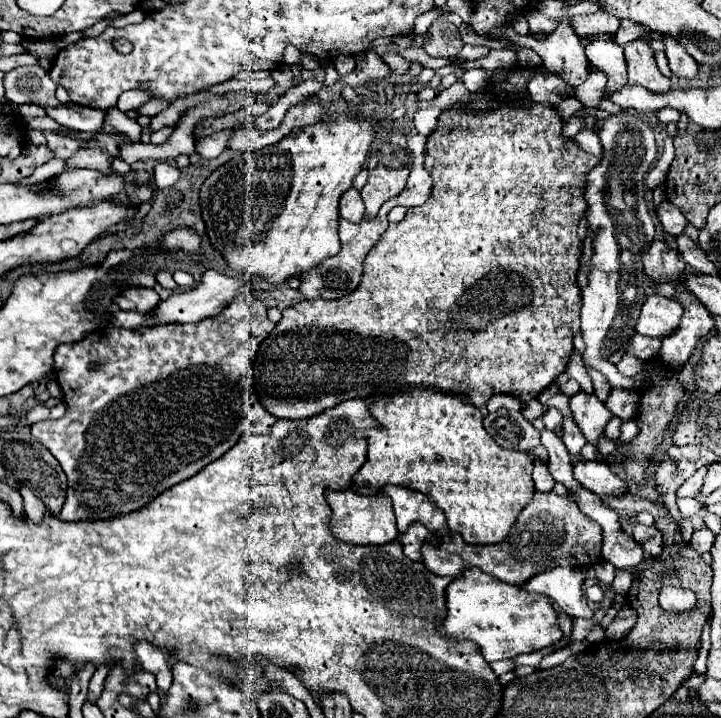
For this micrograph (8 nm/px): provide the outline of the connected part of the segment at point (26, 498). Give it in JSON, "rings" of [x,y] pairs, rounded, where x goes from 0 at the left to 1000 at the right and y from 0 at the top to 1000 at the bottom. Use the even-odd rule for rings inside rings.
{"rings":[[[32,674],[28,681],[28,688],[32,694],[36,719],[44,719],[44,727],[55,727],[55,721],[61,721],[61,719],[67,716],[64,702],[58,702],[58,696],[53,696],[44,684],[36,680]],[[47,716],[50,716],[50,719],[47,719]]]}

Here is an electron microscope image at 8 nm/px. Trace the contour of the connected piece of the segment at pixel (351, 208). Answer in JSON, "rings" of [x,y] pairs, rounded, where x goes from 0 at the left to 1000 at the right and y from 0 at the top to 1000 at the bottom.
{"rings":[[[485,262],[472,276],[472,301],[483,309],[499,309],[505,304],[505,281],[494,262]]]}

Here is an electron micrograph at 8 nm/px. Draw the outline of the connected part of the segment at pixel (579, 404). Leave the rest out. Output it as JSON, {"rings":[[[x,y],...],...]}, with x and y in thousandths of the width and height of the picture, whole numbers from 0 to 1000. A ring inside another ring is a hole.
{"rings":[[[802,546],[791,552],[791,571],[799,591],[807,596],[807,604],[818,618],[829,616],[829,607],[838,602],[838,593],[849,582],[849,574],[832,560],[827,549]]]}

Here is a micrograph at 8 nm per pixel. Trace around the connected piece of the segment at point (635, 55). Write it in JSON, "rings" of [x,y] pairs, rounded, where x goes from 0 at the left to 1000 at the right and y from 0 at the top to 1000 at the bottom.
{"rings":[[[882,56],[865,67],[868,92],[871,92],[871,117],[874,120],[893,120],[902,128],[921,131],[929,125],[929,111],[918,106],[910,92],[907,72],[899,61]]]}

